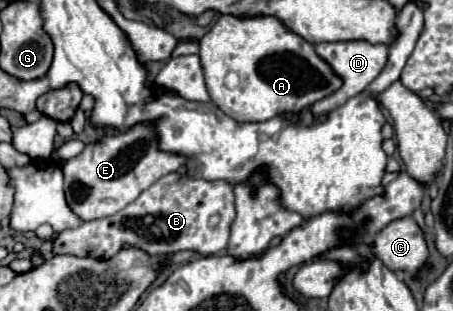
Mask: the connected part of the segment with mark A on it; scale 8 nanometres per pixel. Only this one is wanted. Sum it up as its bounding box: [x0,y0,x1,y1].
[199,16,341,122]

